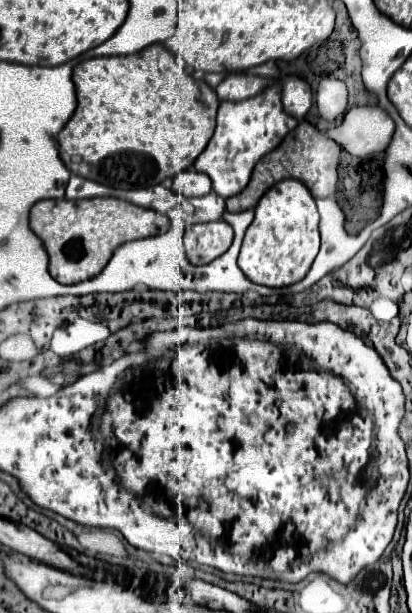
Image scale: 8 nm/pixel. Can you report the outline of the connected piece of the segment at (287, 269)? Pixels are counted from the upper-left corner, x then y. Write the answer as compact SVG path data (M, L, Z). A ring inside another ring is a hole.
M283 180L271 186L255 206L255 220L247 228L239 268L261 286L283 288L305 278L319 252L319 212L311 192L299 180Z

